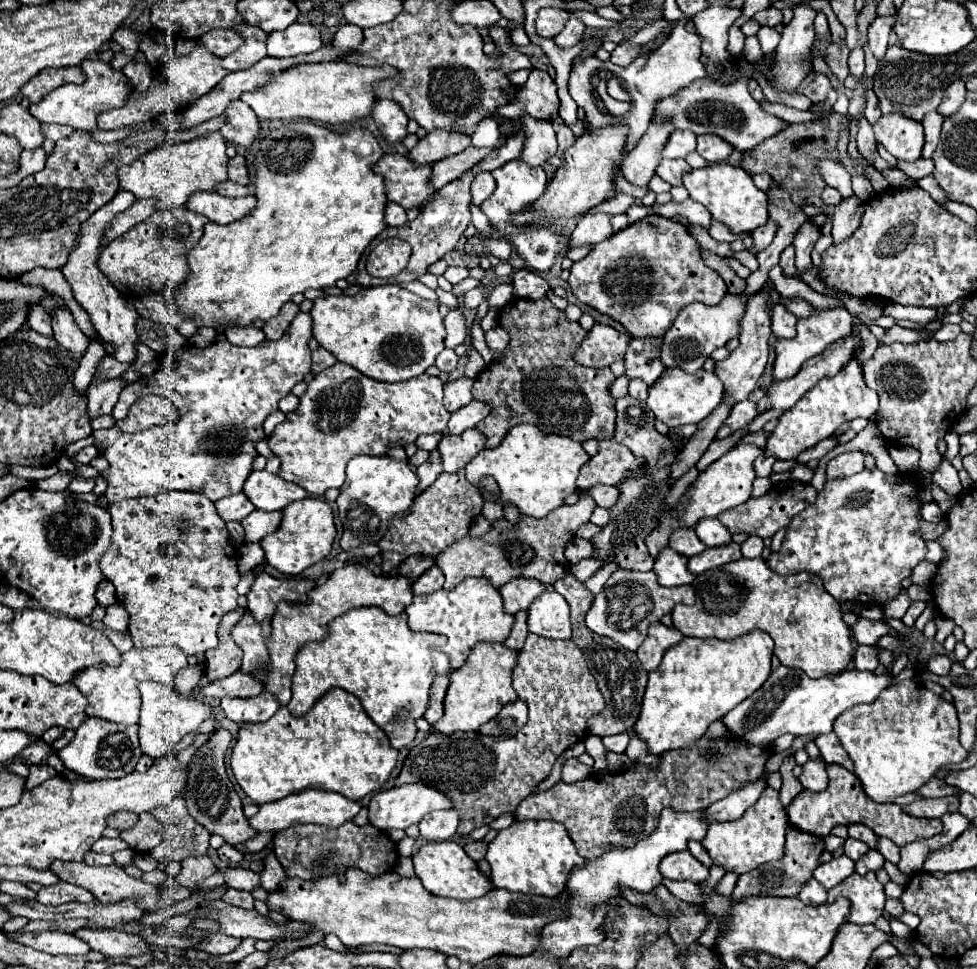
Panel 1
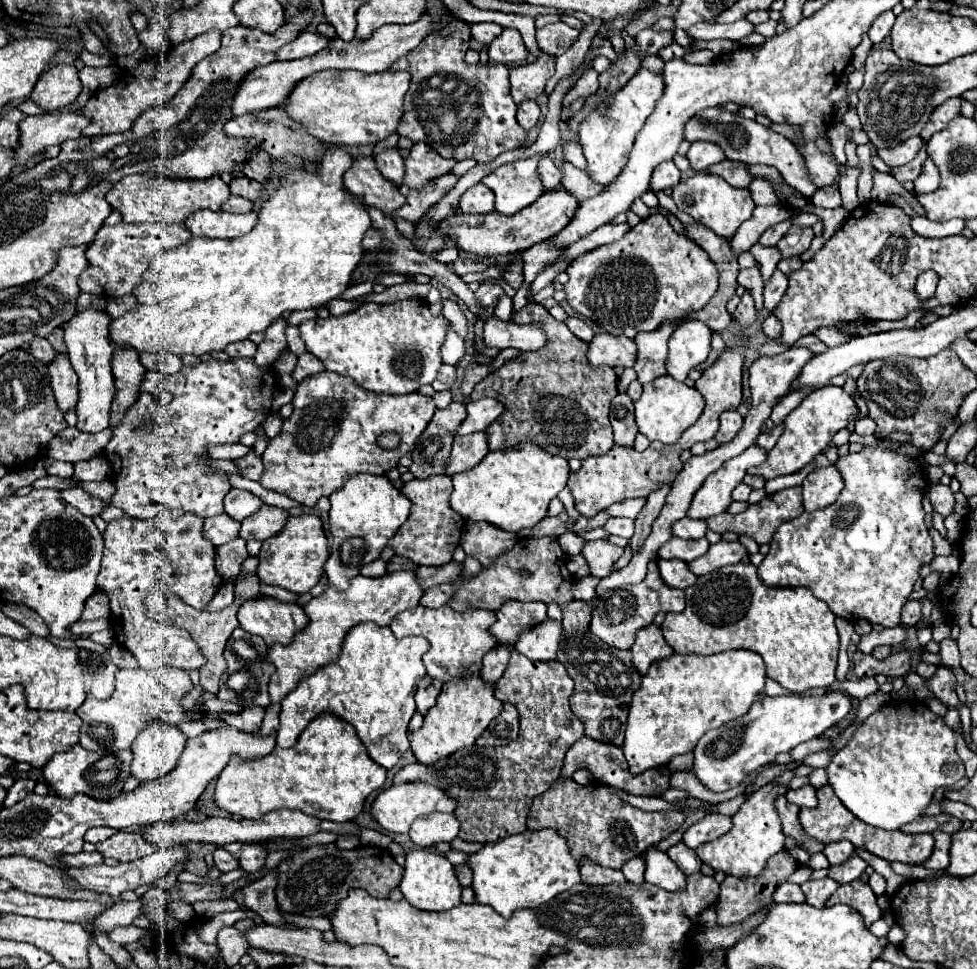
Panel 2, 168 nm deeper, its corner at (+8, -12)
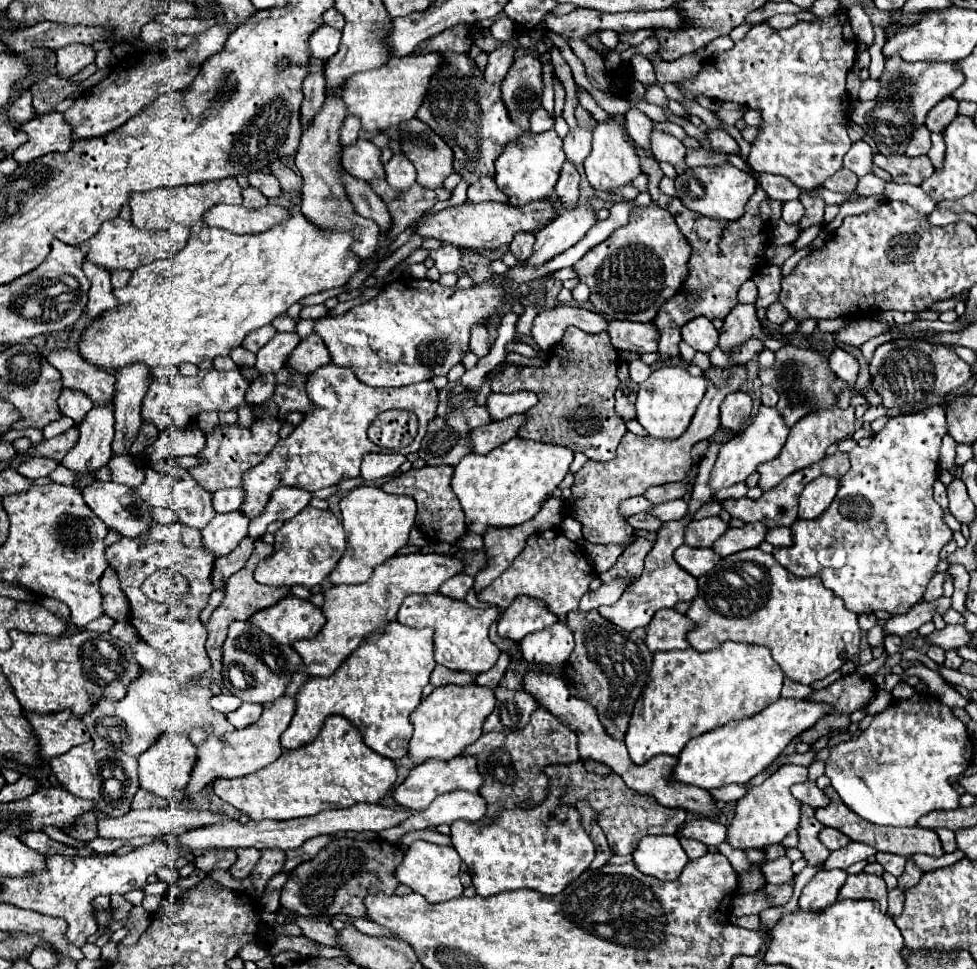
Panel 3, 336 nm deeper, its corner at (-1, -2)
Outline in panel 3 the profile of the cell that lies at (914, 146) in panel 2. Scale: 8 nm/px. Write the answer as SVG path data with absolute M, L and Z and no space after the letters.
M921 125L915 133L913 133L913 139L909 141L909 147L907 147L907 157L919 157L919 155L927 155L931 149L931 139L929 139L929 131L925 125Z

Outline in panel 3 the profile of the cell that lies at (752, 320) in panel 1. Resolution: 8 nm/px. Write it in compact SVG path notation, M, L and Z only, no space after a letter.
M743 365L733 367L733 375L727 379L723 387L713 387L709 383L707 393L697 407L697 413L685 431L681 439L669 441L669 439L651 439L651 437L641 437L635 433L625 433L617 447L617 457L607 463L595 463L587 461L581 471L575 473L575 483L571 487L571 497L565 501L565 515L573 517L581 523L583 527L583 537L589 543L627 543L633 535L633 527L629 527L627 517L619 513L619 503L623 499L635 497L635 495L645 495L645 491L653 485L665 485L683 479L687 471L693 465L691 449L697 441L709 439L717 427L719 427L719 405L729 395L731 391L739 391L739 385L747 381L747 371Z

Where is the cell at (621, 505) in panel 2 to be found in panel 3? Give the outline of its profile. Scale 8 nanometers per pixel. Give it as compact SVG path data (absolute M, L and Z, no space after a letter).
M691 467L687 477L679 483L671 483L671 485L663 485L663 487L651 487L651 491L647 491L647 499L651 503L667 503L667 501L673 501L673 499L683 499L687 495L687 485L695 481L695 475L697 469Z

